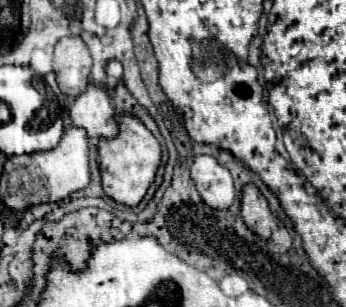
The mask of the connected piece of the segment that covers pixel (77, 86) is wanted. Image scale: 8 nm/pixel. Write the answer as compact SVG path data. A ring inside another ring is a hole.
M63 37L55 45L53 71L63 95L77 97L87 89L91 65L91 53L81 37Z

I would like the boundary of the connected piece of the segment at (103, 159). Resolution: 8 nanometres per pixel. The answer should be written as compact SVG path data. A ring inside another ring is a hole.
M119 113L115 119L119 123L119 135L113 139L99 139L99 169L103 191L117 203L133 207L145 197L149 185L155 179L155 173L161 165L161 145L137 117Z

